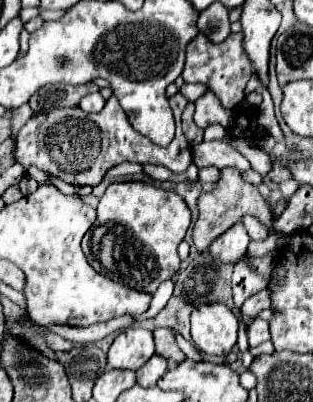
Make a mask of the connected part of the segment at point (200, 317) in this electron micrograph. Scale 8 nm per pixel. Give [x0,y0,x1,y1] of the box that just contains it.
[190,302,238,356]

